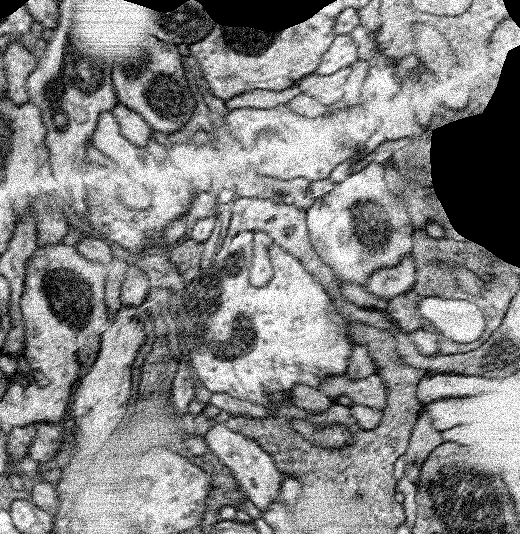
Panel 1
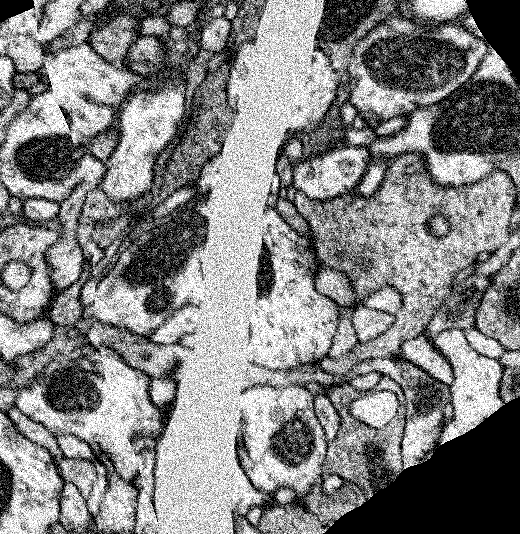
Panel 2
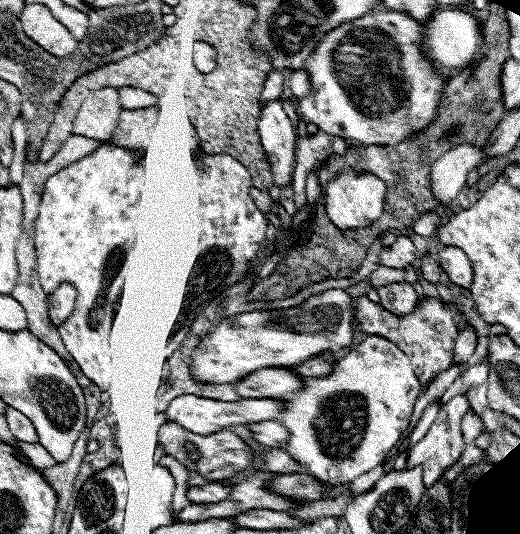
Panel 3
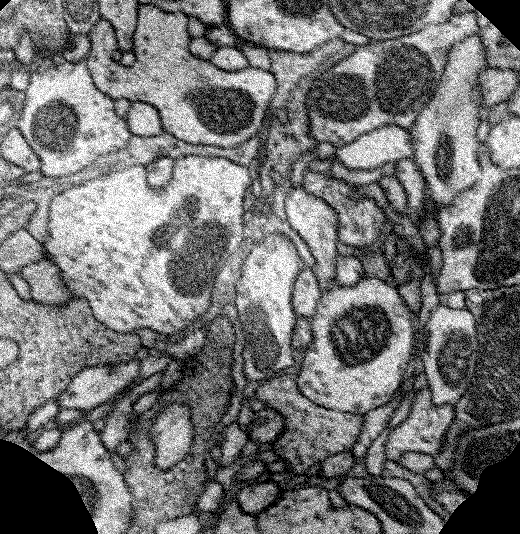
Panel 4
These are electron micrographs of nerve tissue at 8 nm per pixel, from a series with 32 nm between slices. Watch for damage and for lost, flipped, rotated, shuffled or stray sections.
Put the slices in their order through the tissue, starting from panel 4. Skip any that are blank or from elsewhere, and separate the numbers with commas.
4, 3, 2, 1

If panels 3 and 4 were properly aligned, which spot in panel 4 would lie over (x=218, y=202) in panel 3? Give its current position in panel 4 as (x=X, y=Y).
(x=131, y=289)

